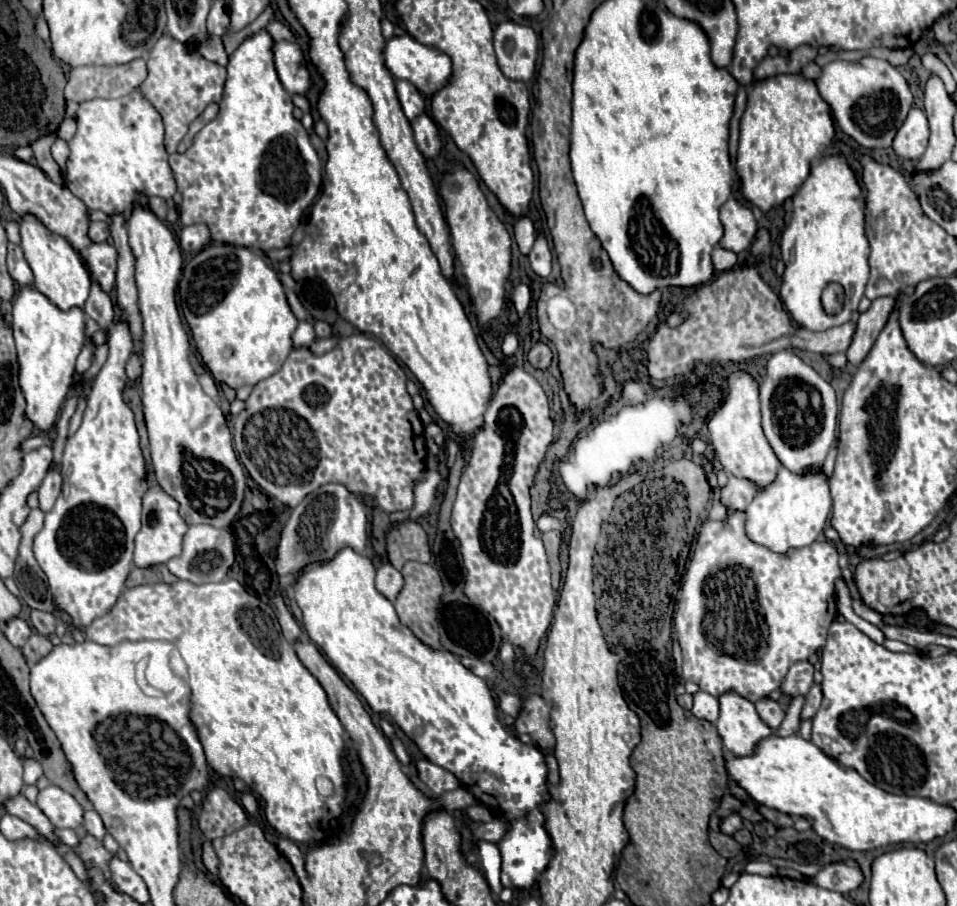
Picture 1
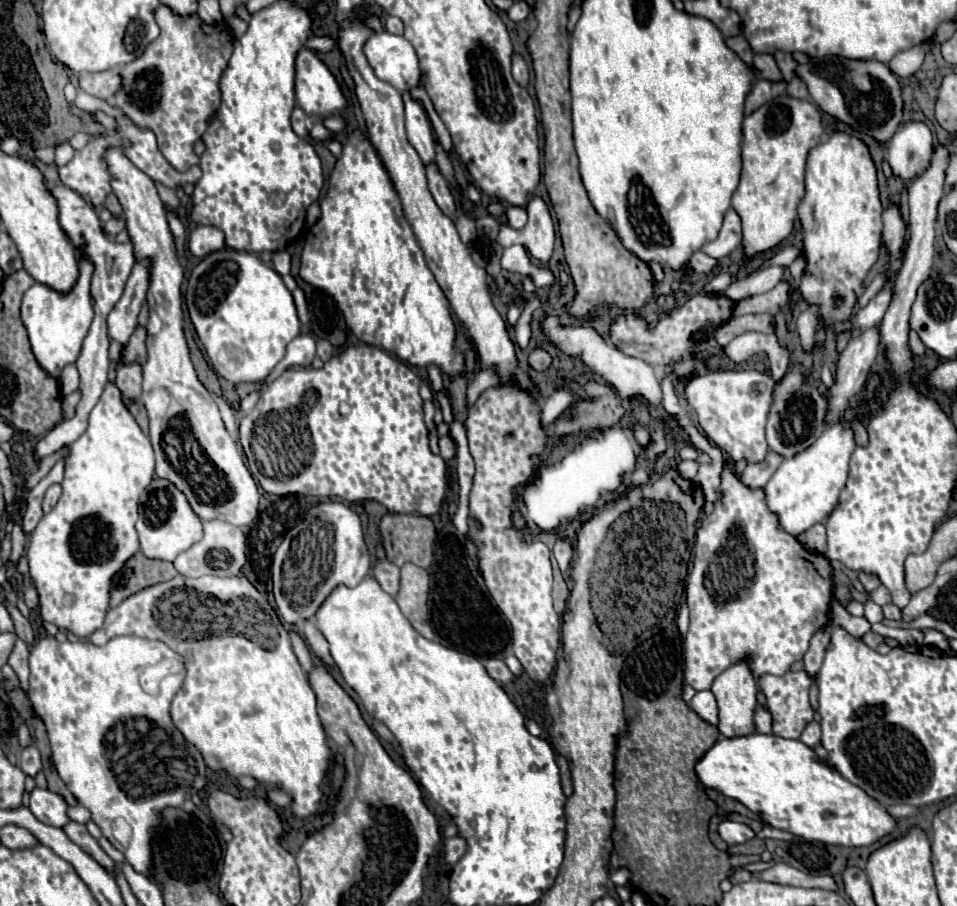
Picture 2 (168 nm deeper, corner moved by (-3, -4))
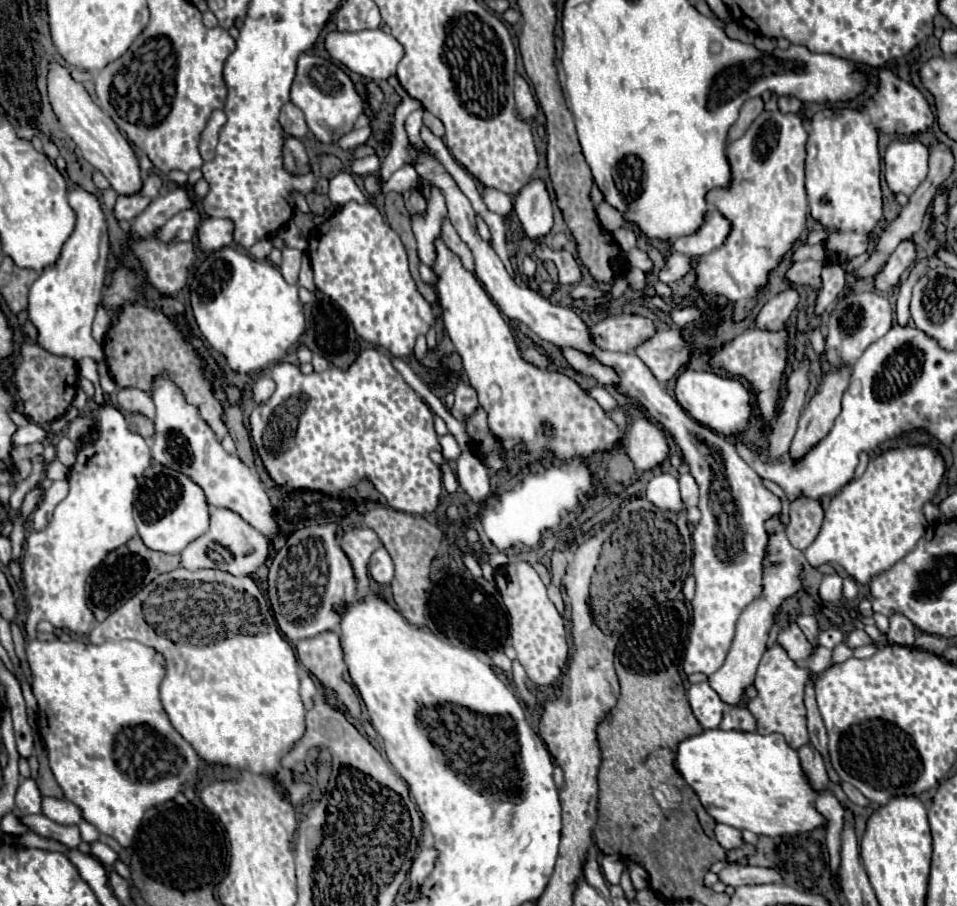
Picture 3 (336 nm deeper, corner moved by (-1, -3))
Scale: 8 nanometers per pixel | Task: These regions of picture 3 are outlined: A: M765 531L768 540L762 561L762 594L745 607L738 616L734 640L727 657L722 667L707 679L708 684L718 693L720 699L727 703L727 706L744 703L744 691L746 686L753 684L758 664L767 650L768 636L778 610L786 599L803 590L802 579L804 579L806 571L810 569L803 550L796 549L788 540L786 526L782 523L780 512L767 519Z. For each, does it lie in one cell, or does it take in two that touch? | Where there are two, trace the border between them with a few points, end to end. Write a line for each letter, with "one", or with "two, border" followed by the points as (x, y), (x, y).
A: one

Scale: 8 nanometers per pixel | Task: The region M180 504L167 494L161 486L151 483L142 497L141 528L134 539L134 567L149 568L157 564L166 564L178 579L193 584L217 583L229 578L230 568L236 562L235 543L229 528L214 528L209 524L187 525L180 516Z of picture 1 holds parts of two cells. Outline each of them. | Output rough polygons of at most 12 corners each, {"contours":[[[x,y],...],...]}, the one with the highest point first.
{"contours":[[[151,483],[142,497],[134,567],[181,554],[190,525],[177,500]],[[190,525],[182,552],[166,562],[193,584],[229,578],[229,528]]]}

